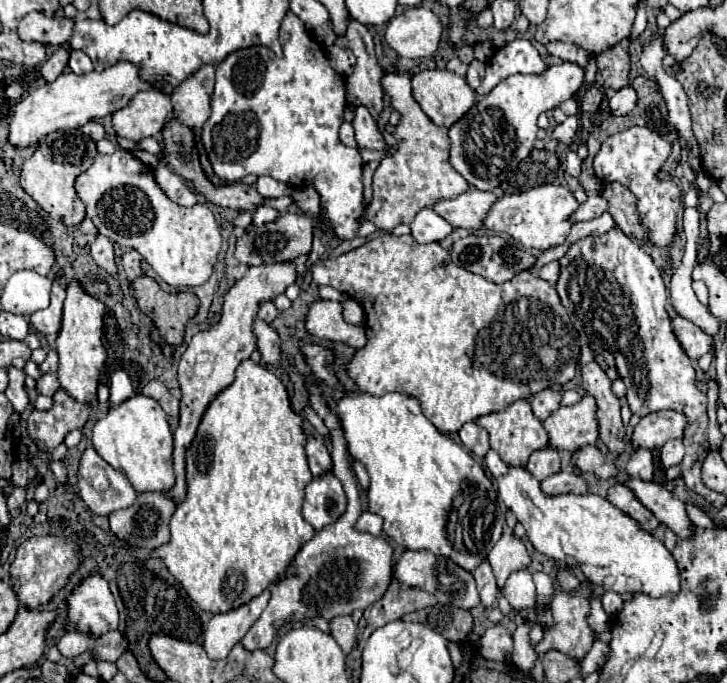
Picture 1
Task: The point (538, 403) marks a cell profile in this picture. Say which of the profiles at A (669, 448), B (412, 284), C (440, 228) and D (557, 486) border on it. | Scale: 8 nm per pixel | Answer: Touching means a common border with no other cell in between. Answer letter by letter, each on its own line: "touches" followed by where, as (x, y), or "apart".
A: apart
B: touches (543, 389)
C: apart
D: apart

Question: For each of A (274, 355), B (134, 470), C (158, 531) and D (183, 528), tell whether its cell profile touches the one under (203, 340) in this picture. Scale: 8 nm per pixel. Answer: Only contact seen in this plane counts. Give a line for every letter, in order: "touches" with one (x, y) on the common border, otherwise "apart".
A: touches (253, 331)
B: touches (172, 463)
C: touches (170, 498)
D: touches (199, 425)

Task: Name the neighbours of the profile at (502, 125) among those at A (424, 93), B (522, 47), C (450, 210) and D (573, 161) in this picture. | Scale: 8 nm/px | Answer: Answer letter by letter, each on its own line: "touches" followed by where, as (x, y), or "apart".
A: touches (465, 113)
B: touches (510, 76)
C: touches (483, 190)
D: apart

